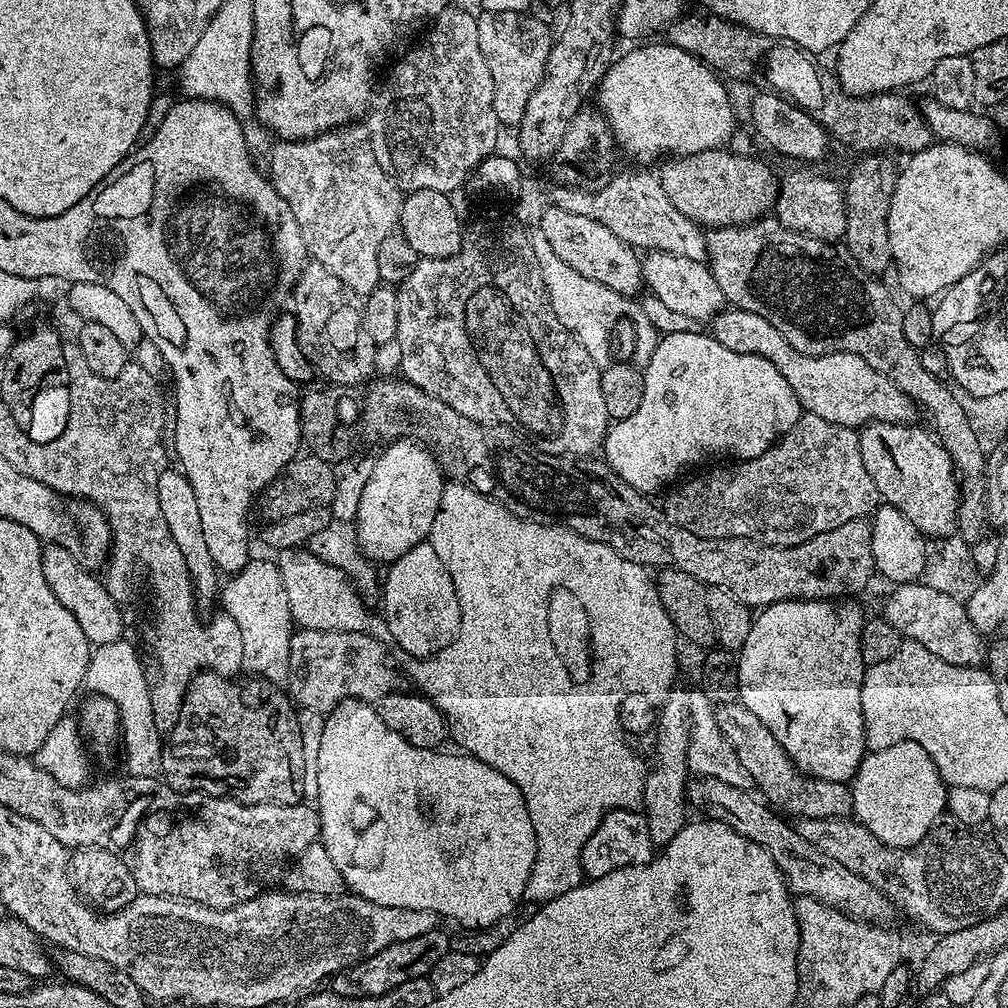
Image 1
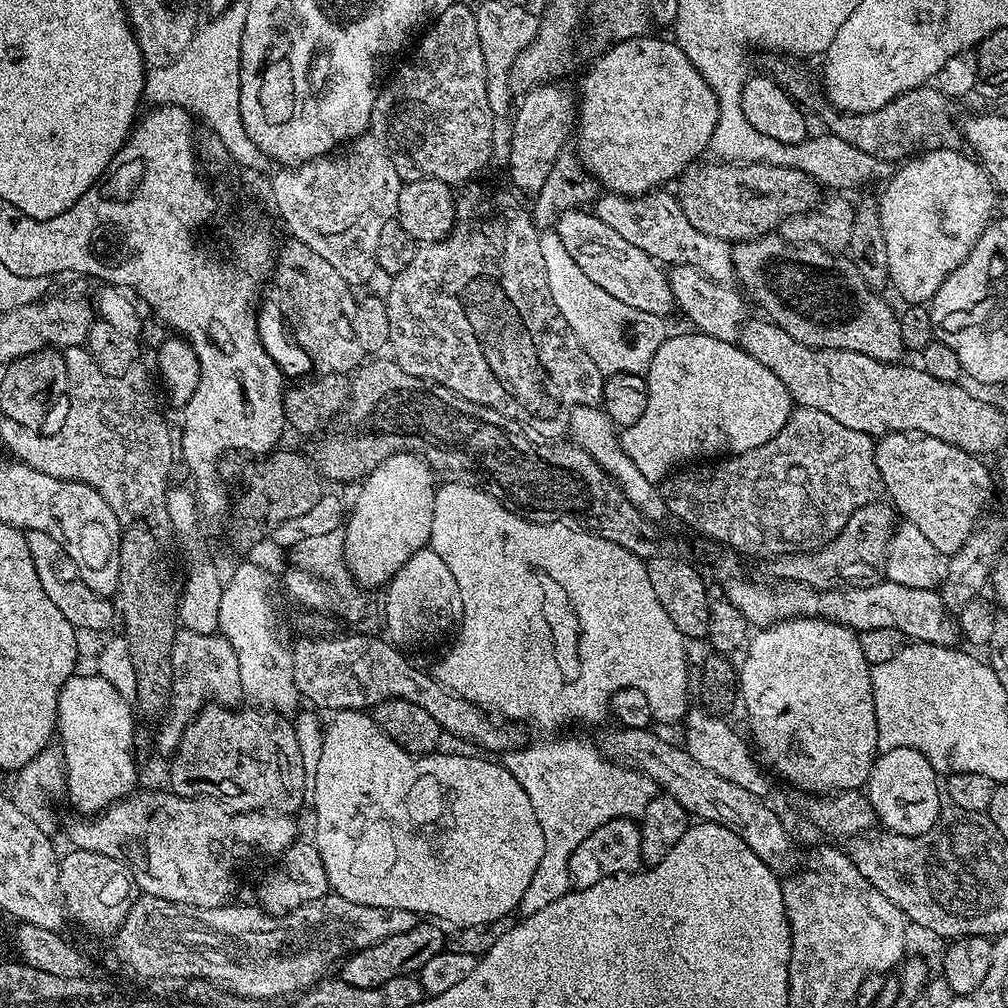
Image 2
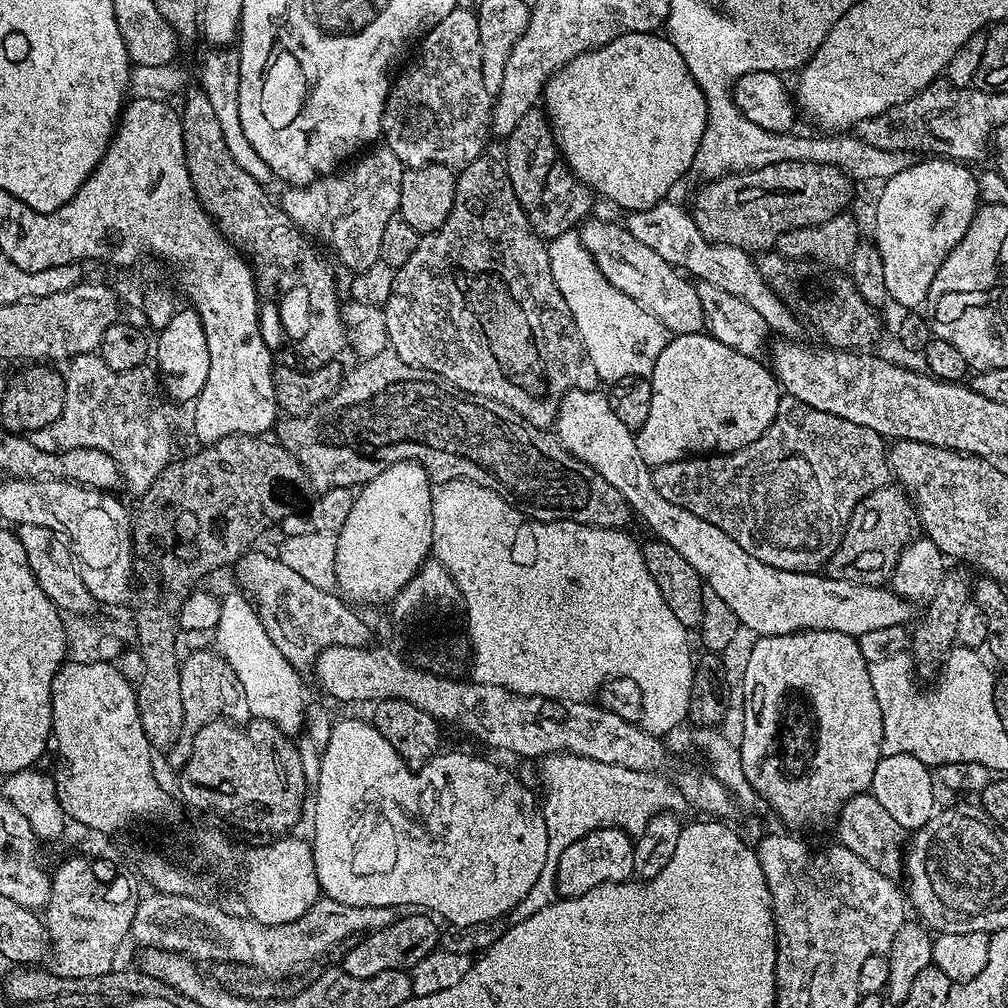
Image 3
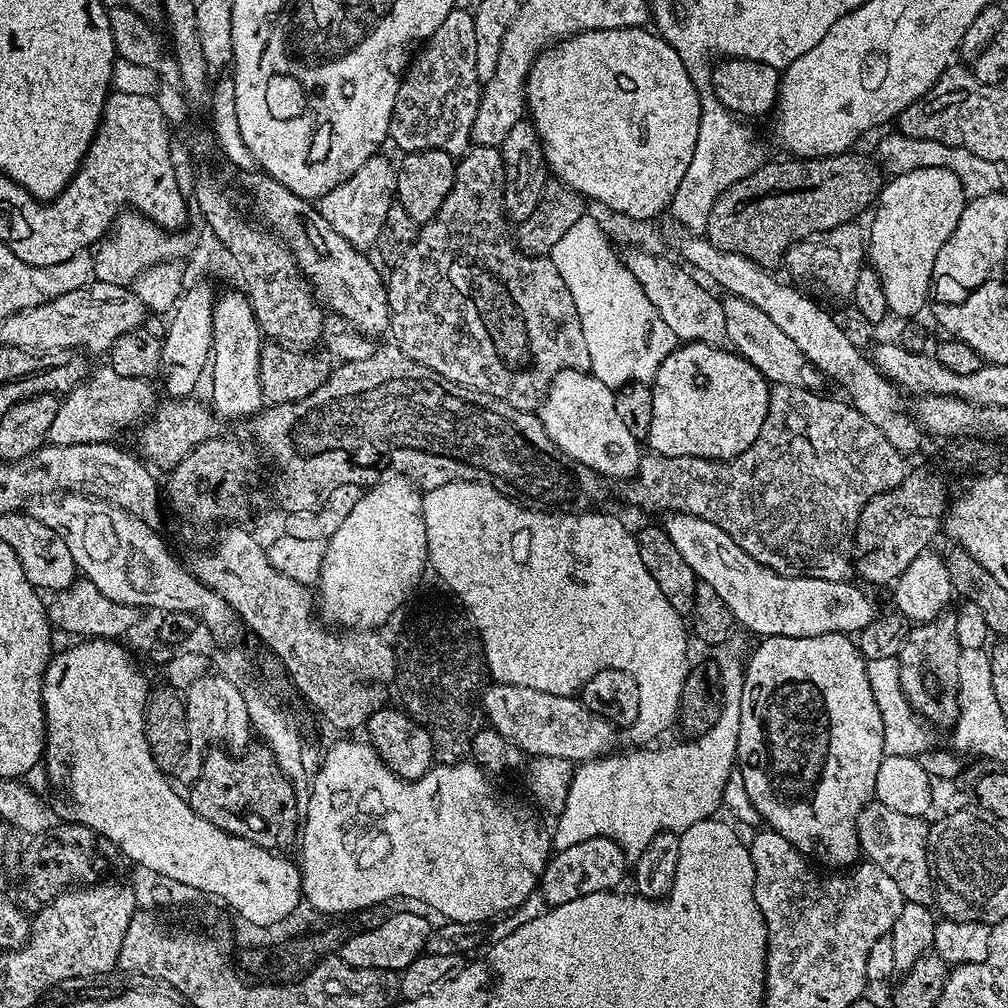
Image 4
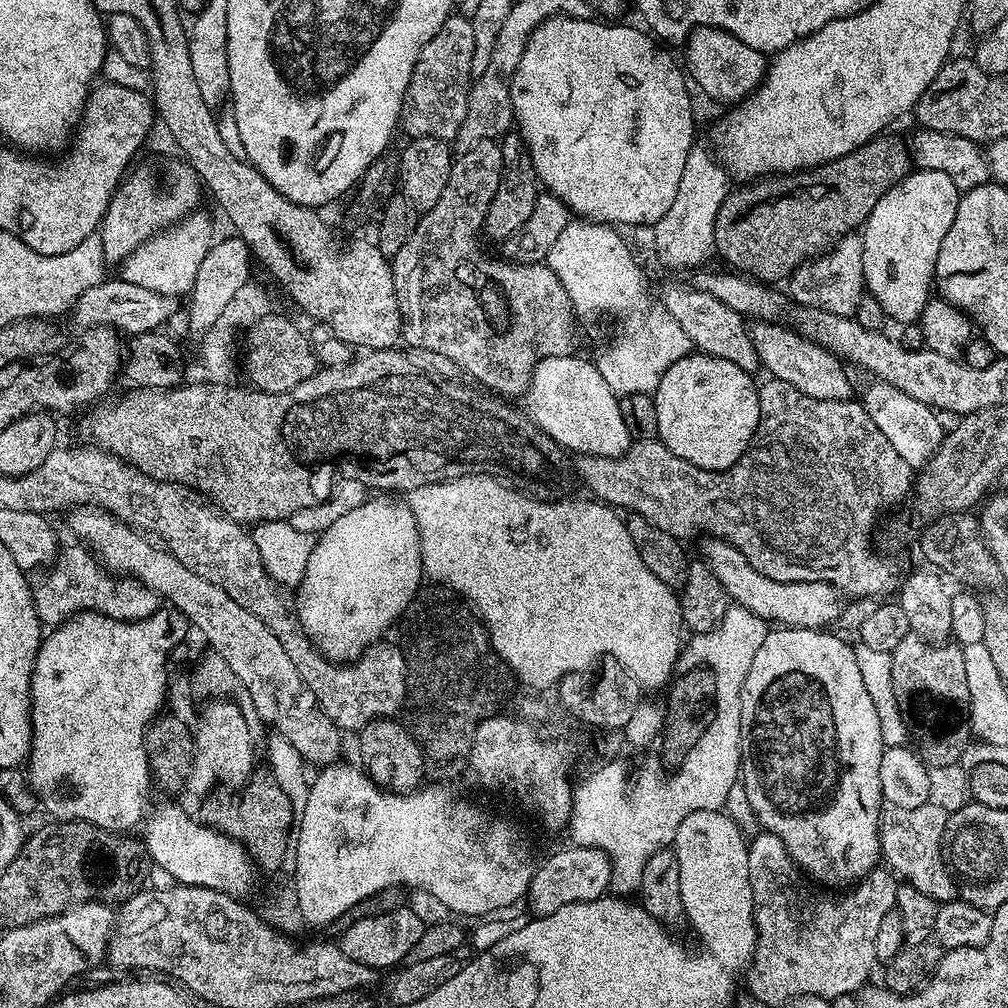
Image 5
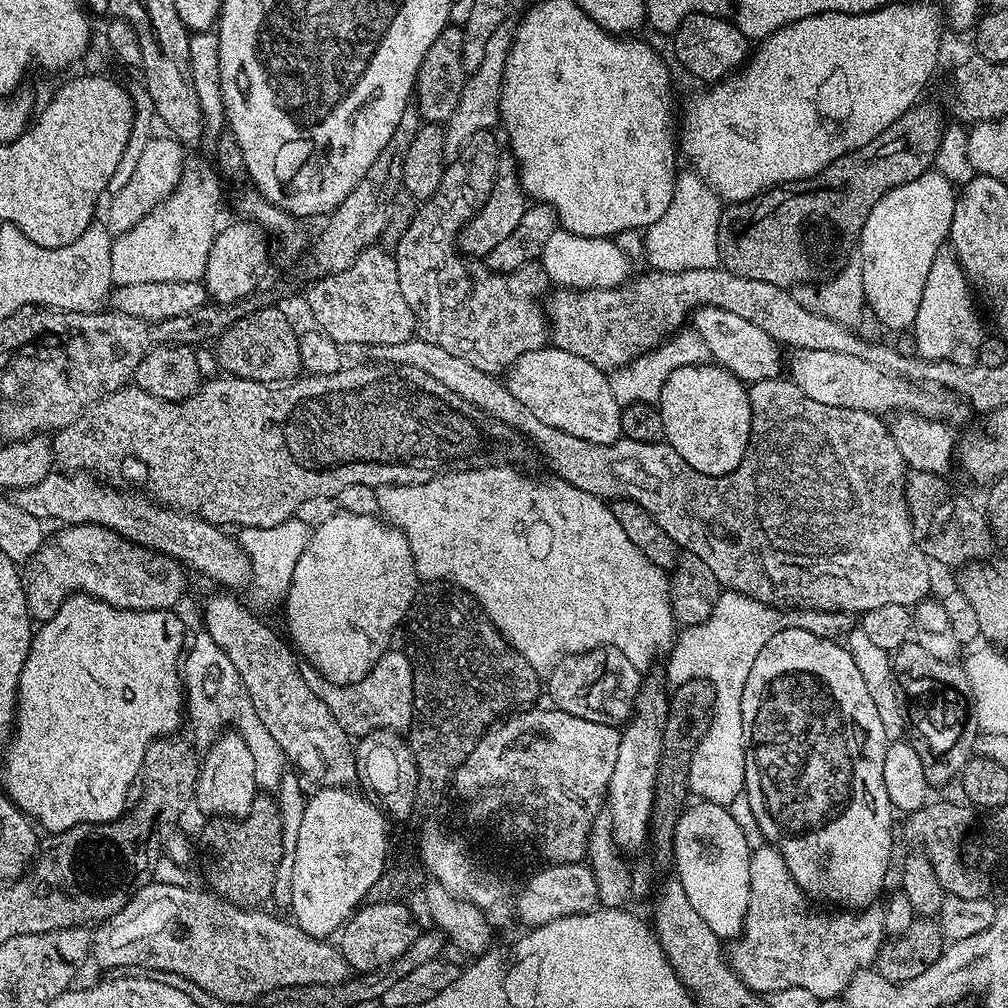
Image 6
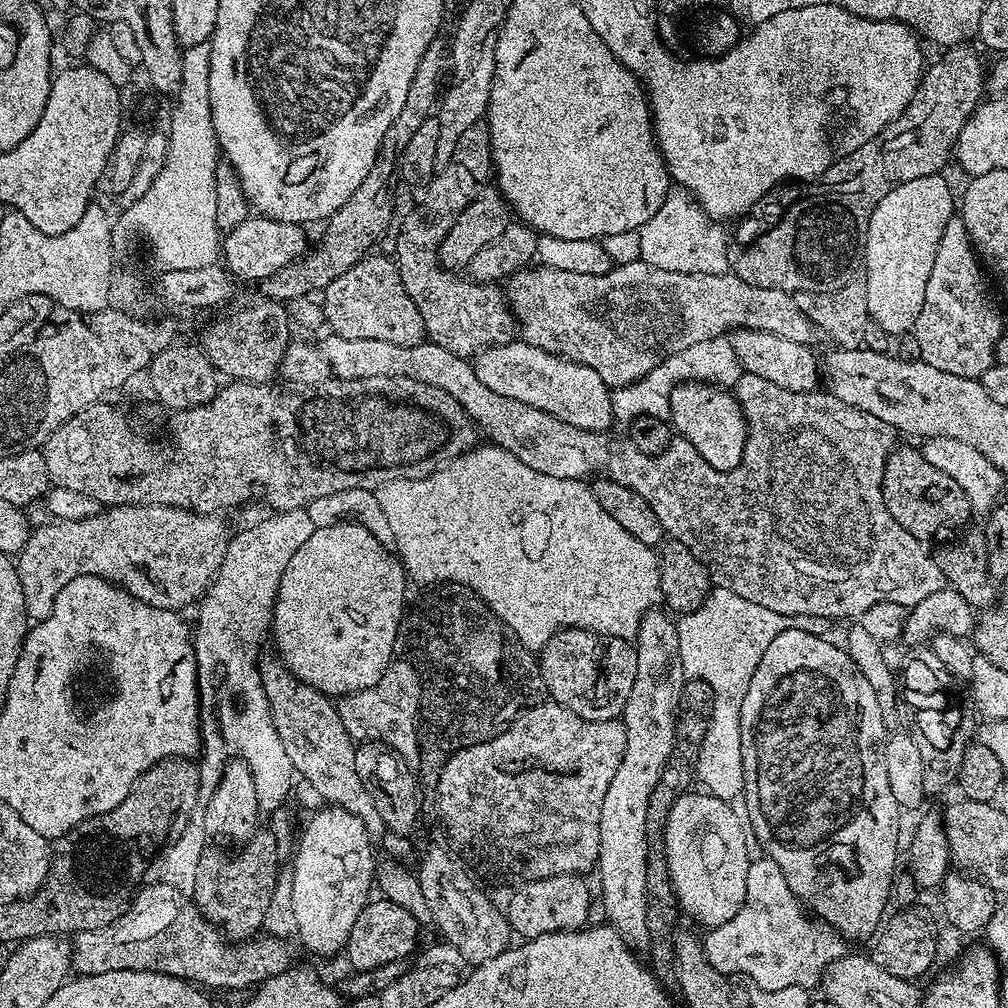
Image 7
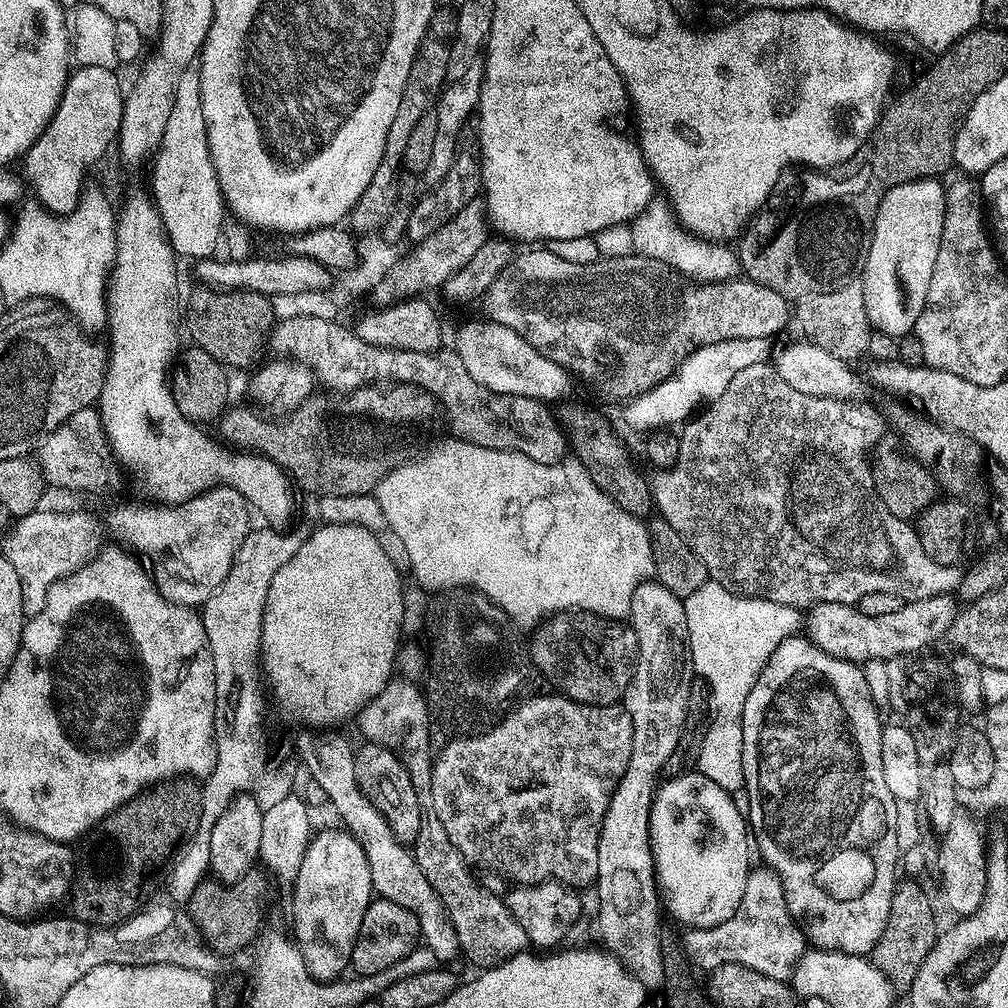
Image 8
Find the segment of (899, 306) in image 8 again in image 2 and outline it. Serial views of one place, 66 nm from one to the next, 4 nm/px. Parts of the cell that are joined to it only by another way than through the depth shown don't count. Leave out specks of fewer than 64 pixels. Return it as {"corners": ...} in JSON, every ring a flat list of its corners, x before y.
{"corners":[[937,146,932,152,917,154,901,163,884,186,884,193,878,199,878,207,882,238,886,238,886,262,890,265,888,278,891,291,896,291,904,299,905,305,927,305,932,295,942,286,942,282,946,282,949,274,962,266,974,242,978,242,980,235,988,229,988,225,997,215,996,187,971,155,963,156,962,153,944,146]]}

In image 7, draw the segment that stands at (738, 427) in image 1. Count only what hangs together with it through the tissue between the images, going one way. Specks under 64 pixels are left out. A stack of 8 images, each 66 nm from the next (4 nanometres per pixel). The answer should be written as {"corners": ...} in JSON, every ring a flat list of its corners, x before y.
{"corners":[[685,382,680,384,672,391,672,398,670,400,670,423,679,435,680,432,684,435,683,439,687,441,687,443,694,446,694,450,702,459,704,459,704,463,711,466,714,470,718,470,719,472,729,472,730,470,734,470,738,467,742,462,742,454,744,453,746,438,748,437,748,424,744,420,744,412,740,408,740,403,737,402,735,395,733,395,731,391,725,390,723,387,714,384,706,384,703,382]]}

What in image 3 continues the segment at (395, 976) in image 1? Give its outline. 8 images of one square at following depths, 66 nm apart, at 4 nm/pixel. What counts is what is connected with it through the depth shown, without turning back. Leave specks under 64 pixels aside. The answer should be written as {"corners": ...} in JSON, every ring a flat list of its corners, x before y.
{"corners":[[428,914,408,915,412,916,401,915,390,926,359,937,351,945,353,948,345,954,342,971,354,978,374,978,376,974,382,974,386,970,408,972,418,962,422,962,426,954,437,951,439,944,436,943,440,940,441,925]]}

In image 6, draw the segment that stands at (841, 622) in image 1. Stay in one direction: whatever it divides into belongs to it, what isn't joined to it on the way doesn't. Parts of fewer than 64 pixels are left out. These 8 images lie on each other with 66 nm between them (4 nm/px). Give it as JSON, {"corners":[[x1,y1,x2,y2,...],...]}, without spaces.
{"corners":[[788,628,774,634,766,646,758,653,758,658,754,661,754,666,750,669,750,674,747,675,745,690,742,693,742,727,745,734,745,784,743,791,750,798,750,806,754,810,754,818,758,818,758,826,762,830,765,841,771,847,778,850,778,854,782,854,782,858,786,862,786,866,790,870,790,874,794,878,794,882,798,882,798,886,805,892,813,901,819,902,824,906,835,906,840,910,859,910,864,907,873,905,876,895,884,888,884,879,888,876,888,863,892,860,892,816,894,817,894,809,890,798,886,794,886,782,882,778,882,762,886,758,886,750,889,746,888,735,886,730,882,730,882,722,878,719,878,709,874,706,874,702,870,699,870,690,866,690,866,682,862,678,862,673,859,672,858,666,854,666,854,658,848,652,847,647,843,643,836,640,827,640,826,638,815,637,814,634,808,633,806,630]]}

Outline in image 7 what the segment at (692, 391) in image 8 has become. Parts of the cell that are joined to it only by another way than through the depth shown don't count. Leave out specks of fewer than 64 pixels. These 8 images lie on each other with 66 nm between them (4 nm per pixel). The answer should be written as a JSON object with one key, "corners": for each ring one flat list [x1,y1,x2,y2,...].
{"corners":[[717,338,698,342,694,346,689,346,687,350,666,358,666,362,650,370,650,374,646,374,638,382,615,389,612,392,612,419,616,422,631,422,635,416,653,416,659,420,668,420,672,391,680,384,703,382,717,386,732,386,740,377,741,371,732,349,731,339]]}

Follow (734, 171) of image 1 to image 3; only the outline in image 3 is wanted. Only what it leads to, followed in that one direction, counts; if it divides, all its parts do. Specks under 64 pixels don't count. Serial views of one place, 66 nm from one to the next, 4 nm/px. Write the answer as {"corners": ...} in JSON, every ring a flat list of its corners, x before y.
{"corners":[[778,162,731,176,709,180,690,204,698,230,714,244,740,248,749,254,775,249,778,237,795,228,821,224,845,211,852,200,853,181,841,168,814,162]]}

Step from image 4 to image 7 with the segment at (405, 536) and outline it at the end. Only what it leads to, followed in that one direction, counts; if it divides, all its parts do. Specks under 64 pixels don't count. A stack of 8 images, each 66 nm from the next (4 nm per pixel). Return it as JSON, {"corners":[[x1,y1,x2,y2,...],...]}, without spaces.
{"corners":[[347,522,331,524,325,528,316,528,314,534,310,534,310,538,306,538,306,542,302,542,302,546,298,546,298,551,294,554,294,558,290,558,290,562,286,565,286,570,282,574,282,582,278,586,276,608,272,612,270,632,273,637,276,635,276,648,280,651,277,652,279,659,284,661,284,665,303,684,316,688,329,698,349,696,351,692,361,692,370,686,374,686,378,682,378,678,382,678,382,674,394,659,392,651,396,648,396,636,401,635,400,623,406,613,404,584,406,585,406,573,404,565,400,562,399,555,393,554,389,549,384,548,382,542,378,542,378,538,374,538,374,534,370,534,370,530]]}

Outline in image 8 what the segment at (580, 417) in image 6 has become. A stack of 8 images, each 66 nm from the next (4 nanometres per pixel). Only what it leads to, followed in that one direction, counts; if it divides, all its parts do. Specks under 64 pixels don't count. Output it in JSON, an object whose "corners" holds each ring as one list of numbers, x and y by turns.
{"corners":[[478,322,462,327,454,350,462,358,466,371,474,377,474,382,486,386,486,390,545,402,560,400,568,392,570,373,550,357,534,350,534,346,530,346,530,342,523,340,514,330,501,324]]}

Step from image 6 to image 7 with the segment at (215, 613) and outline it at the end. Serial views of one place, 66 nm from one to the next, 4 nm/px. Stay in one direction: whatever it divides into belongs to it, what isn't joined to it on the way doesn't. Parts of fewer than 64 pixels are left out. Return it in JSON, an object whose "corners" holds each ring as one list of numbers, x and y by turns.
{"corners":[[279,658,259,661,262,686,268,695,270,714,274,718,274,730,282,738,282,747,290,757,293,773,304,780,329,805,346,810,364,823,369,836,385,835,384,819,374,806,374,798,362,786,358,770,354,766,357,745,342,726,336,704,316,688,303,684]]}

